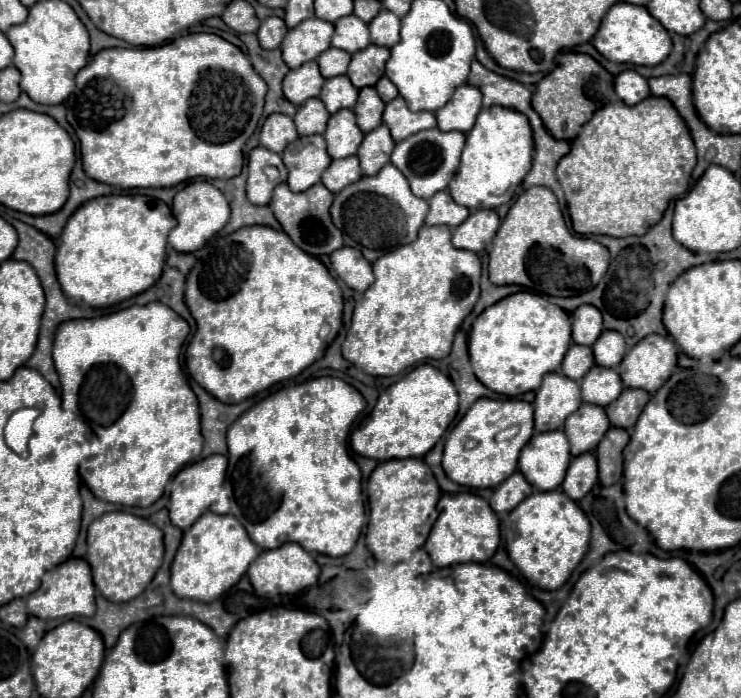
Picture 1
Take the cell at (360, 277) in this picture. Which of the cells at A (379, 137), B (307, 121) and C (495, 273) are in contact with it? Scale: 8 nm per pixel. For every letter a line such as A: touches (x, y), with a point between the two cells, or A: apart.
A: apart
B: apart
C: apart

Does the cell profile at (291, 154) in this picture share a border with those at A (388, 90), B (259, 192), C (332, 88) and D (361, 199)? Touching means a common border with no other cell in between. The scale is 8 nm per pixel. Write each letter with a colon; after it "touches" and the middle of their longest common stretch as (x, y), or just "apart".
A: apart
B: touches (285, 168)
C: apart
D: apart

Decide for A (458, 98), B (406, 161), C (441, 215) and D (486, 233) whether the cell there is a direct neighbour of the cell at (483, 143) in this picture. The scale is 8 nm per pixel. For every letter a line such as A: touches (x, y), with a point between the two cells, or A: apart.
A: touches (475, 121)
B: touches (459, 160)
C: touches (456, 202)
D: touches (483, 208)

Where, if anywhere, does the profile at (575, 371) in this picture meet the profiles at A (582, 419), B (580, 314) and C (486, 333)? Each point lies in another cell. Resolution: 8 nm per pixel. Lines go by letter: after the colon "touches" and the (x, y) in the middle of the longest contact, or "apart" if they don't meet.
A: apart
B: touches (581, 344)
C: touches (564, 356)

